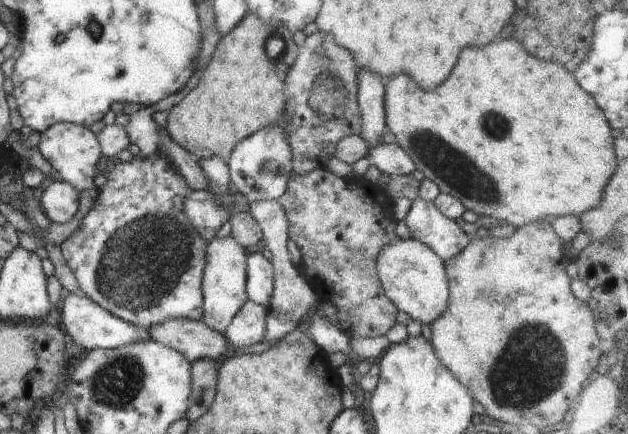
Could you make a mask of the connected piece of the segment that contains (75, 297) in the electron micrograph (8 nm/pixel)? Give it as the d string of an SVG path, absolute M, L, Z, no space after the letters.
M65 292L64 302L61 304L63 323L66 328L65 333L71 342L78 344L83 349L115 349L133 343L150 339L146 332L138 332L136 325L124 322L107 310L104 310L98 303L90 300L81 294Z

